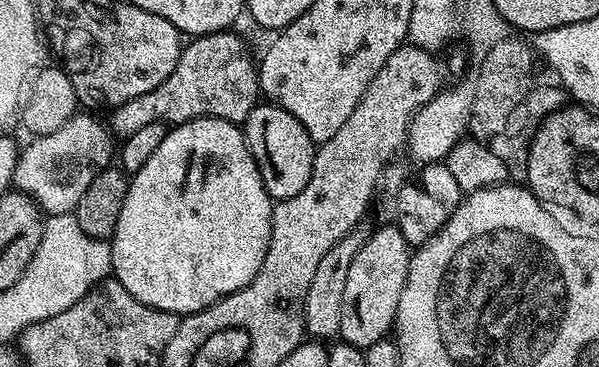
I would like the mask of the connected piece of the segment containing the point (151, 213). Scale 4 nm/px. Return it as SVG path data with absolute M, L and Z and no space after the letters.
M199 117L193 121L187 121L185 125L178 125L169 128L166 139L162 139L161 145L158 147L158 151L154 151L154 155L150 155L150 159L146 159L146 163L142 163L140 170L134 174L131 174L128 190L126 191L126 199L122 203L122 215L120 216L120 227L114 231L114 235L110 239L112 246L112 273L115 280L122 283L122 287L126 287L126 291L130 291L130 295L134 295L134 299L138 299L142 303L146 303L150 307L155 309L161 309L167 313L179 313L181 315L187 315L190 313L197 313L202 311L208 305L213 305L215 301L221 301L226 295L230 295L234 291L238 291L242 287L246 287L254 279L254 275L258 275L258 271L262 267L262 259L266 259L266 251L268 250L268 244L270 243L270 235L272 234L272 207L273 200L268 196L266 187L262 183L262 175L258 171L256 161L252 158L252 153L248 149L248 140L244 137L243 128L237 122L223 121L217 117Z

